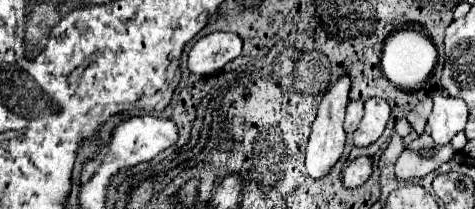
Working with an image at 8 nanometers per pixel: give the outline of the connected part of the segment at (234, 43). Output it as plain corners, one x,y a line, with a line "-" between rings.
214,32
202,36
188,54
188,68
194,74
210,74
224,64
238,58
242,52
242,40
232,32

